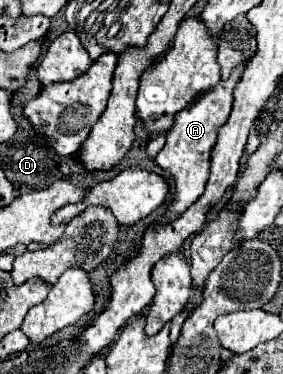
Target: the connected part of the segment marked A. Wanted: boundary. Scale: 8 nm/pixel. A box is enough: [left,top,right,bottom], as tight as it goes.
[154,65,246,225]

